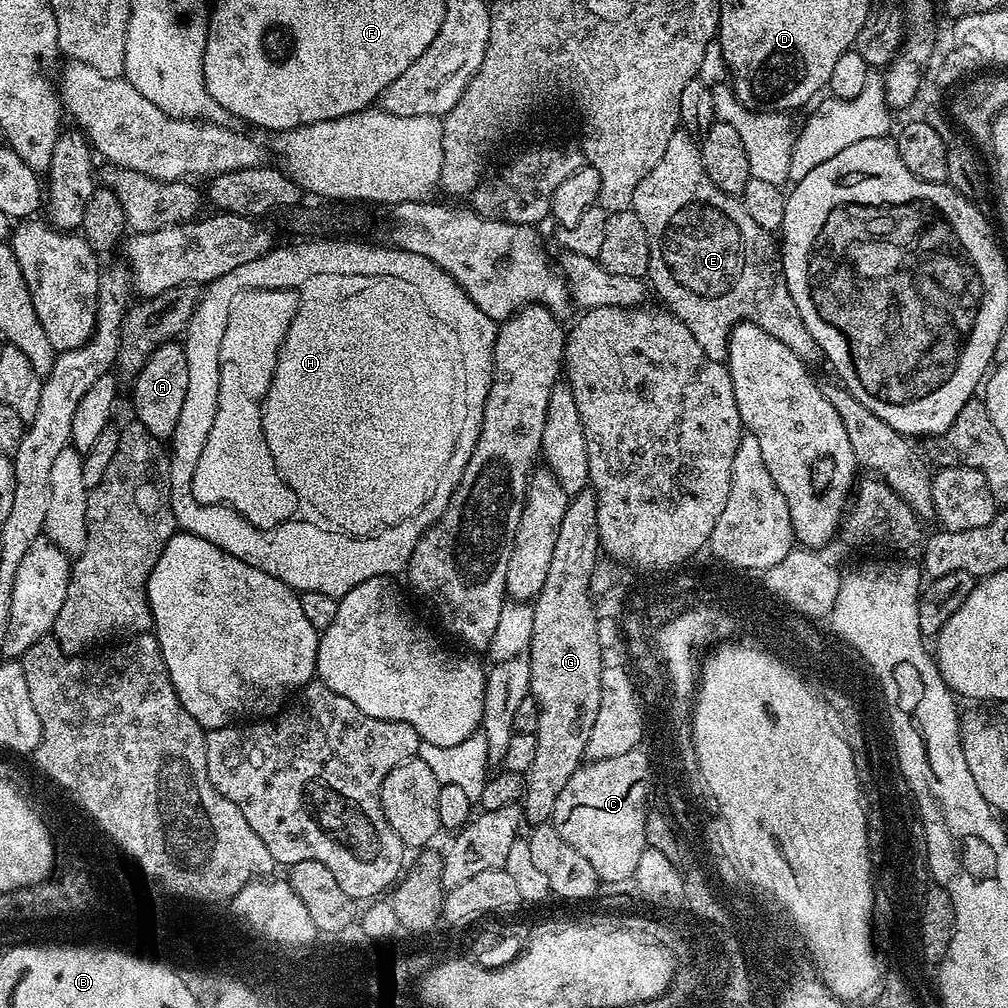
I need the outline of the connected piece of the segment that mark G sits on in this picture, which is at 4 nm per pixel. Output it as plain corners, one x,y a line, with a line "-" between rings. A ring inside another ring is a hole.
585,490
571,497
566,506
566,514
562,514
562,526
558,526
558,542
554,542
554,558
550,558
550,570
546,570
546,582
542,585
542,590
536,595
533,603
533,636
526,651
526,657
530,664
530,695
538,702
540,713
538,714
538,726
536,727
536,741
538,751
534,754
534,762
530,765
530,770
524,778
524,799
522,801
522,816
525,821
529,820
529,825
546,824
551,821
554,814
554,802
558,802
558,794
562,794
562,786
570,782
570,778
578,771
582,761
585,759
584,751
586,742
590,742
590,730
594,730
594,717
598,715
598,702
602,698
602,682
600,675
606,666
603,660
602,649
598,640
598,609
590,606
590,573
592,573
592,561
596,550
596,523
595,512
597,503
595,494
591,490

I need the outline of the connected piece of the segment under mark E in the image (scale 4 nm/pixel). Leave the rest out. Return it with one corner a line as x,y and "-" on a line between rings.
678,130
672,135
670,142
666,142
662,158
658,158
658,162
645,174
642,182
638,182
638,190
634,190
634,202
631,211
636,212
642,226
646,226
646,238
650,242
650,262
648,263
647,279
650,281
651,291
655,295
657,292
664,299
663,307
671,312
673,316
677,316
686,326
686,330
690,330
690,334
694,334
698,346
702,346
702,350
706,350
706,354
711,360
727,361
728,335
731,334
734,325
741,322
757,324
762,330
766,330
766,334
778,338
786,347
794,350
794,354
798,354
801,360
805,362
812,362
815,356
819,357
821,355
816,339
812,337
810,330
806,330
806,322
802,322
802,314
798,310
798,306
794,306
794,298
790,298
790,290
786,286
786,278
784,277
782,256
778,251
777,241
776,244
772,241
775,240
773,233
762,230
762,226
758,226
758,222
754,222
754,218
750,218
750,214
746,214
743,199
718,190
718,186
714,186
714,182
710,182
710,174
706,174
706,166
702,162
697,137
683,130

